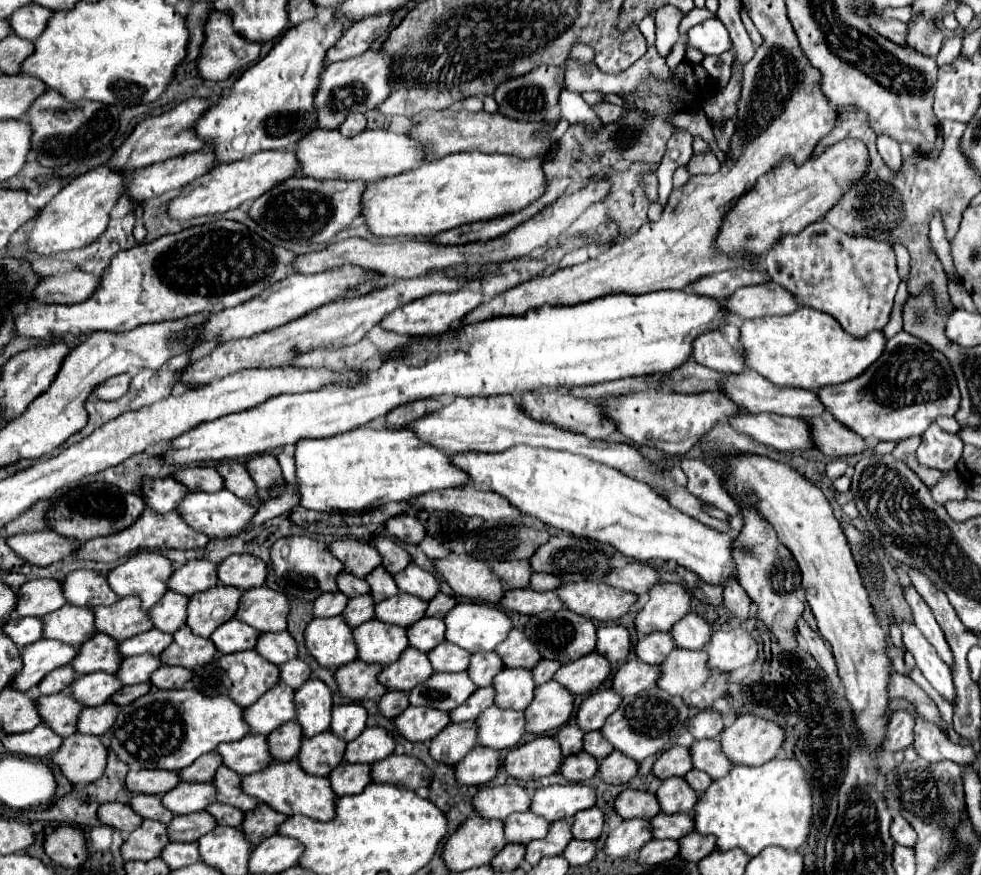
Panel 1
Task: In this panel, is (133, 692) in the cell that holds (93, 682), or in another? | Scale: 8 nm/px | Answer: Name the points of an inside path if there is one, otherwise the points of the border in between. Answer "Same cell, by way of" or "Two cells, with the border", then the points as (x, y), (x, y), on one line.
Two cells, with the border (112, 700), (113, 696), (115, 694), (118, 694), (118, 691), (121, 691), (123, 686)

